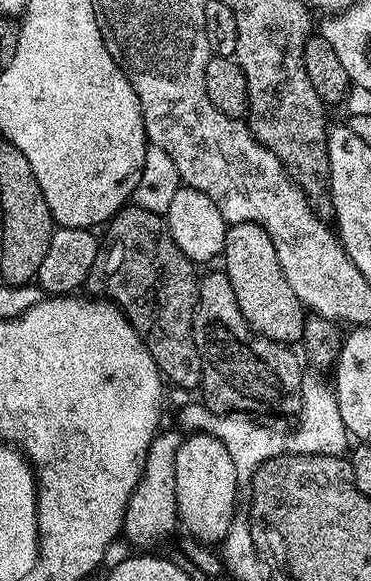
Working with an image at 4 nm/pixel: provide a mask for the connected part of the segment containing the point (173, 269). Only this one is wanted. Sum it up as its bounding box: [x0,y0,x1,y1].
[96,206,204,388]

